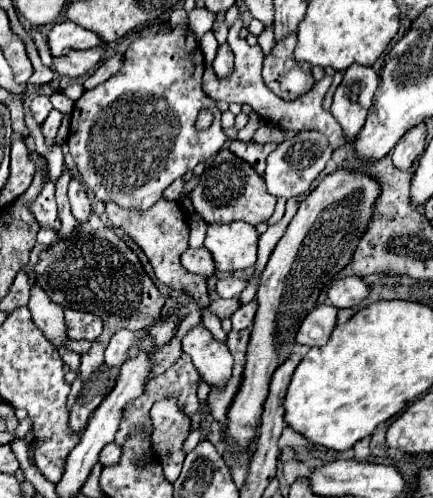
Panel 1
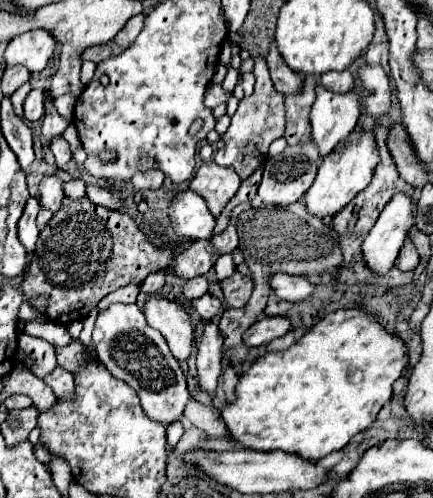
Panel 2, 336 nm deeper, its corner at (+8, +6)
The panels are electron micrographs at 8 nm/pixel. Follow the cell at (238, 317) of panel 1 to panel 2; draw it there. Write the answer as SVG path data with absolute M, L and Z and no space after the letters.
M204 294L204 296L196 298L192 304L194 304L194 308L198 310L198 314L204 320L212 320L212 318L216 318L224 310L222 302L216 296L212 296L212 294Z

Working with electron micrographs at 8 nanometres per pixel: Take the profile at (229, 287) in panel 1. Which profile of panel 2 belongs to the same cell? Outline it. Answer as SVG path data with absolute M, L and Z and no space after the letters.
M198 276L198 278L192 278L192 280L186 282L186 286L182 288L182 294L184 294L186 298L194 300L194 298L204 296L204 294L208 292L208 286L210 286L210 284L208 284L206 276Z

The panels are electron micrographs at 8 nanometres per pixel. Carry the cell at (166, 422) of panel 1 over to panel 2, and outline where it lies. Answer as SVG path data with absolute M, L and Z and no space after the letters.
M112 304L106 312L102 312L94 326L92 346L112 376L124 380L136 390L142 402L142 410L150 420L168 426L182 418L184 408L192 398L188 392L186 376L178 360L168 350L164 336L148 326L138 304Z

